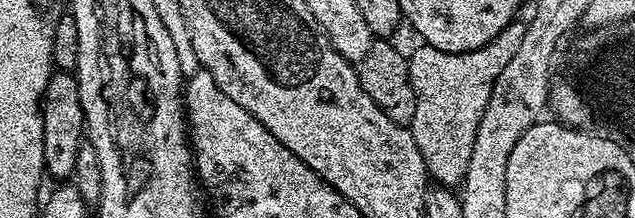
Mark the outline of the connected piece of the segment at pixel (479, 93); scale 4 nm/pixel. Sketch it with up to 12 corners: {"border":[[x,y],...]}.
{"border":[[513,21],[466,53],[420,45],[410,130],[429,176],[459,188]]}

